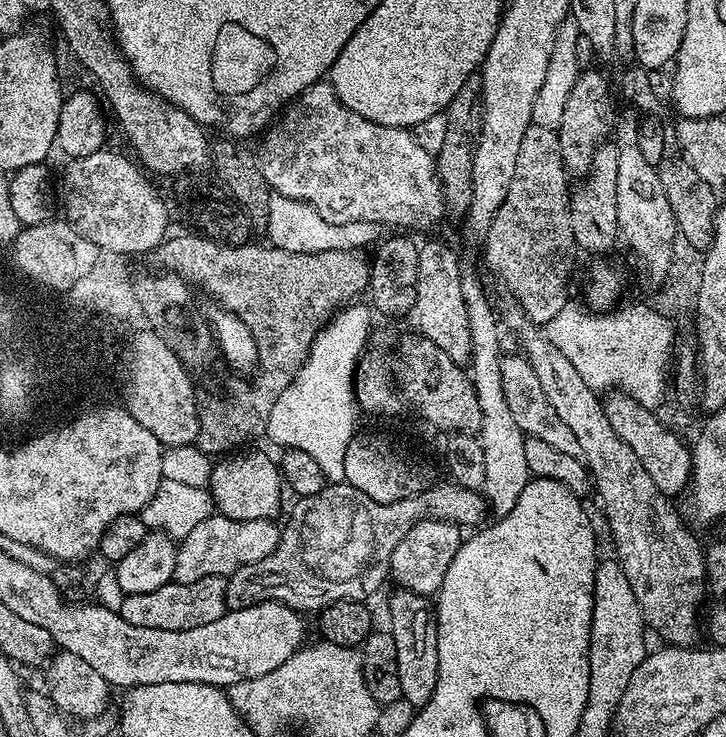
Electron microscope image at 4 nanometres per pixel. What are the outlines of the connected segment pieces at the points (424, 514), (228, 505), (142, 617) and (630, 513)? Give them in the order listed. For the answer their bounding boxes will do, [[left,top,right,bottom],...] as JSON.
[[232,482,486,613],[209,450,284,521],[118,576,227,630],[508,306,706,646]]

